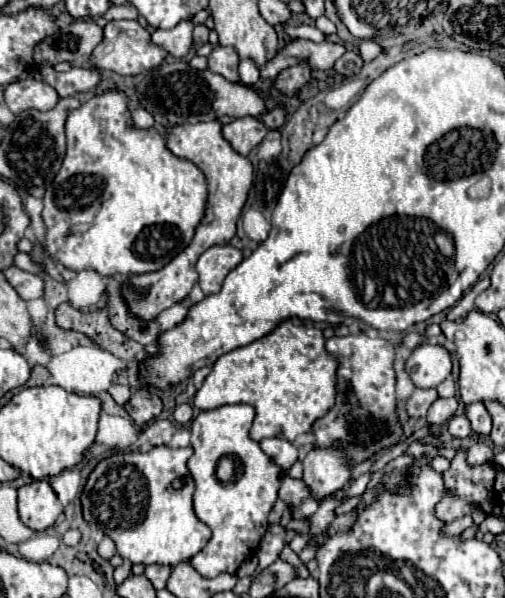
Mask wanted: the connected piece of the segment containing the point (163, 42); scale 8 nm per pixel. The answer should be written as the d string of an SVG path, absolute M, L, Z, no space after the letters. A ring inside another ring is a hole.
M180 22L178 26L170 28L170 30L156 30L152 34L152 42L166 48L172 56L182 58L190 52L192 48L192 32L194 32L194 24L192 22Z

